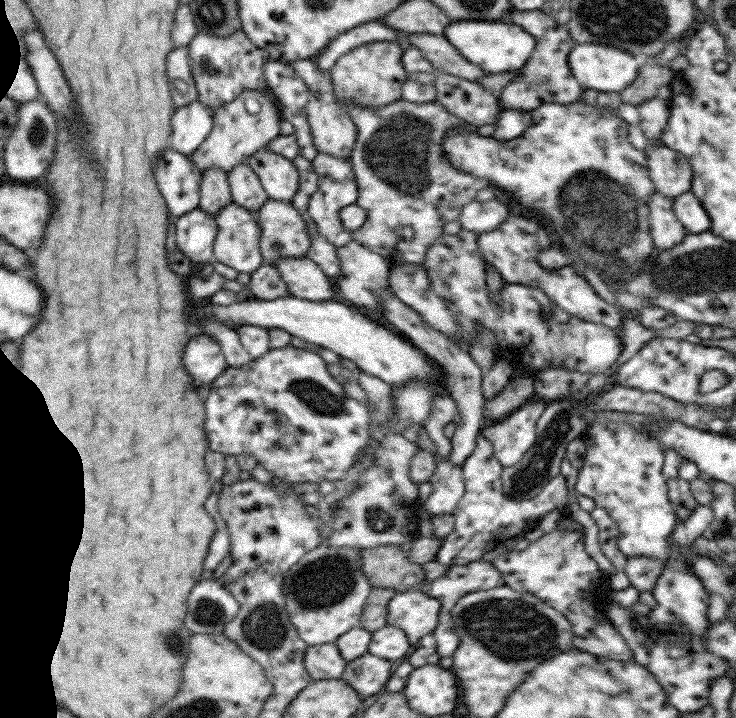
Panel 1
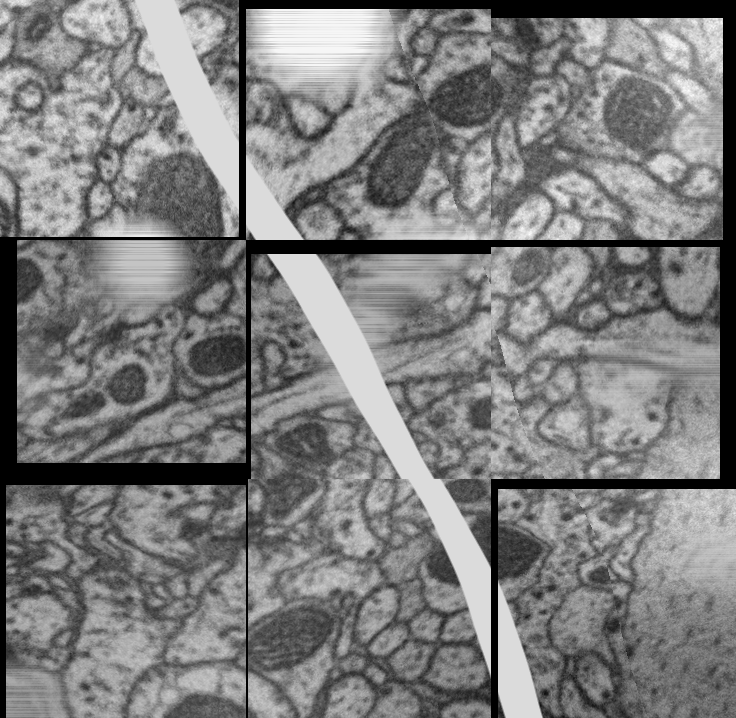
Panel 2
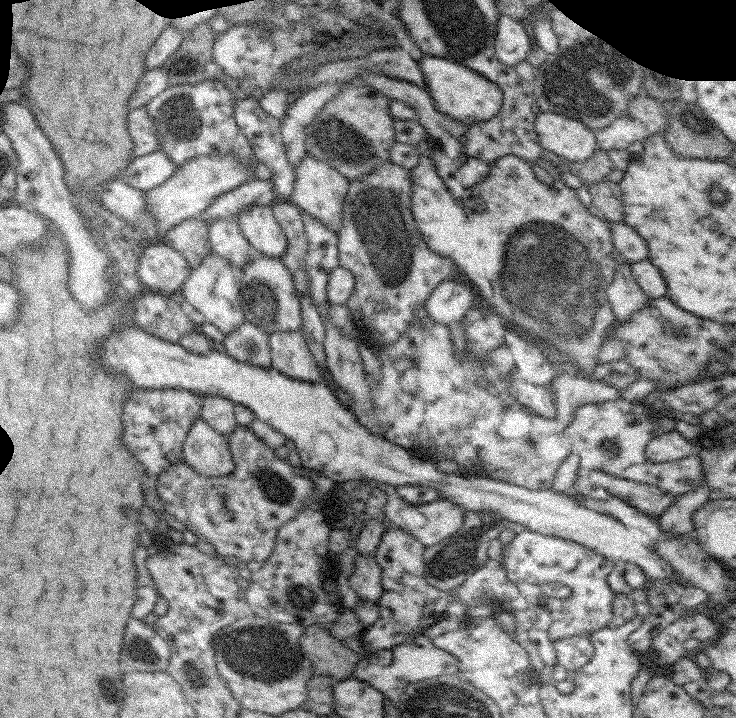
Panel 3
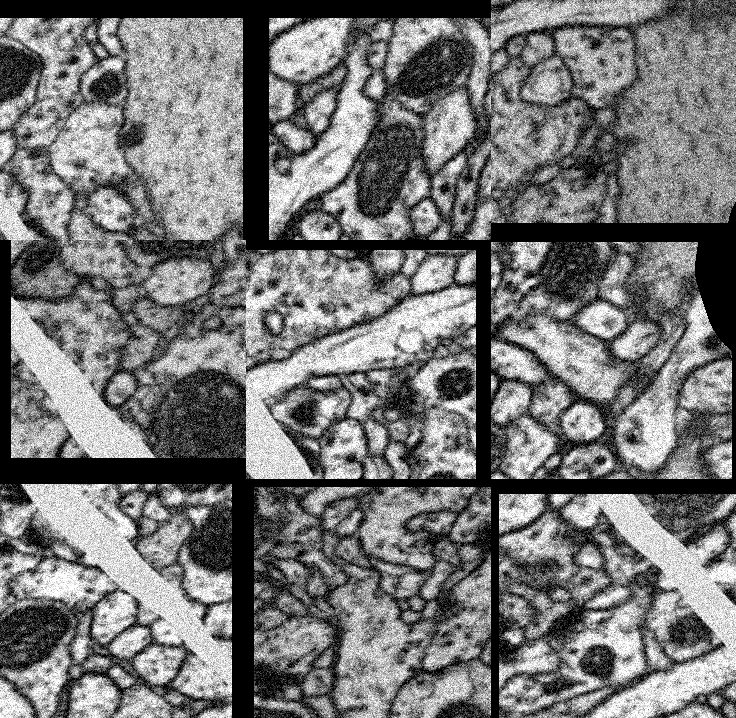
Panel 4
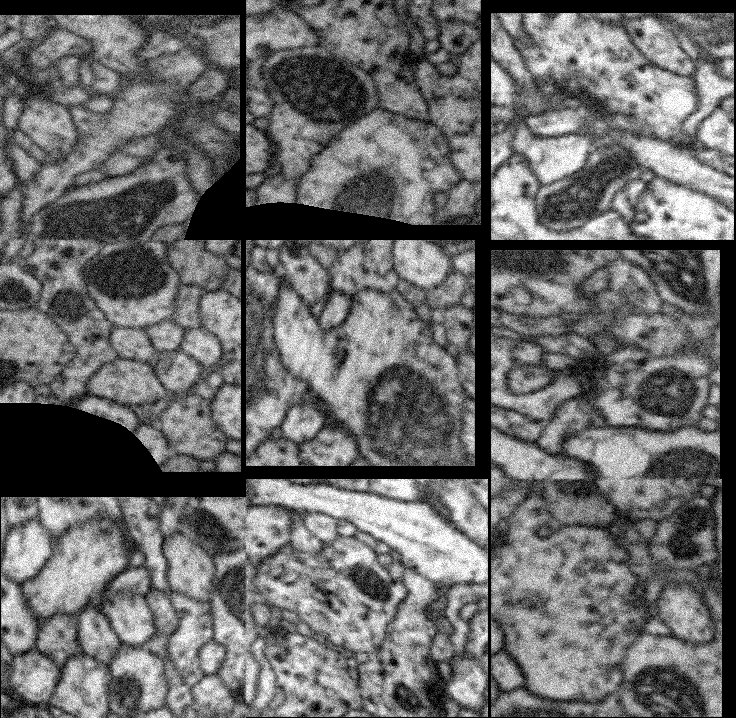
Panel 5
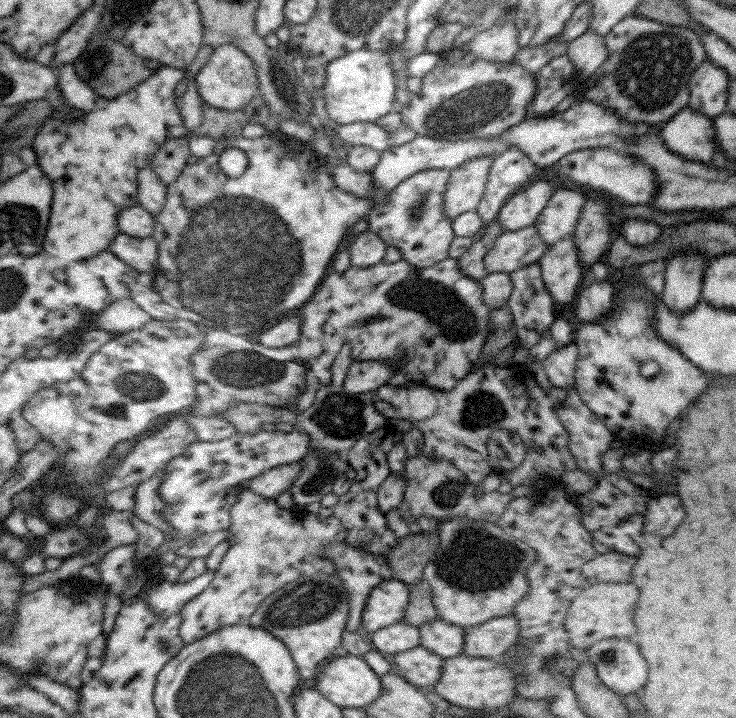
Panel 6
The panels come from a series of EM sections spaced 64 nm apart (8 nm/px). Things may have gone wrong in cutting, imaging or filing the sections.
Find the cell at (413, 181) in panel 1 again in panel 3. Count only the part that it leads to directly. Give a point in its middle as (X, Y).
(378, 241)

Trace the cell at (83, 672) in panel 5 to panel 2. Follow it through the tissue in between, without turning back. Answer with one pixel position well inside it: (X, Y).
(571, 268)

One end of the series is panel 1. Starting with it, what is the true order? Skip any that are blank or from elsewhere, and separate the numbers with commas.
1, 5, 3, 4, 2, 6

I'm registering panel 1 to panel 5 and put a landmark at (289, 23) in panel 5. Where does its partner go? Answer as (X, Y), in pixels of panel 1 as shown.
(485, 569)

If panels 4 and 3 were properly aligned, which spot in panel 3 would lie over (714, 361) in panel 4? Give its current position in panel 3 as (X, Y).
(29, 210)

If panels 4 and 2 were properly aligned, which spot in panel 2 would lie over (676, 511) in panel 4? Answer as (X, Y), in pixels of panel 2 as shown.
(190, 248)

